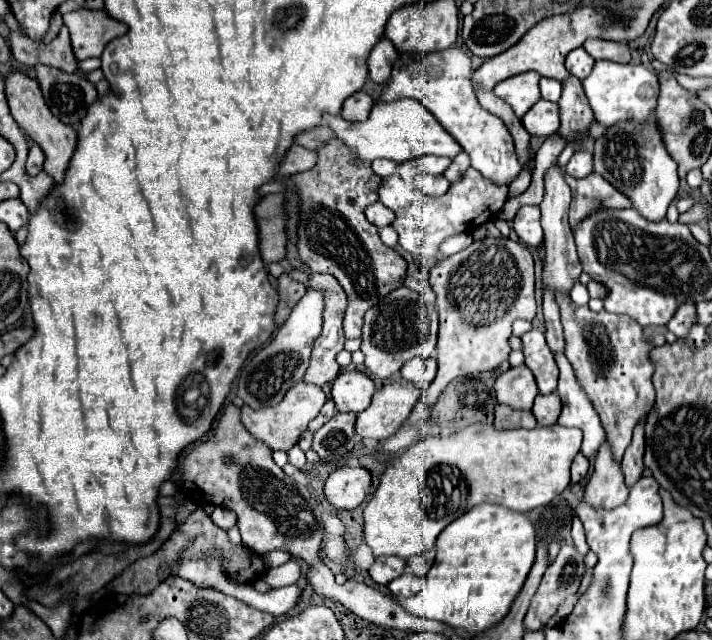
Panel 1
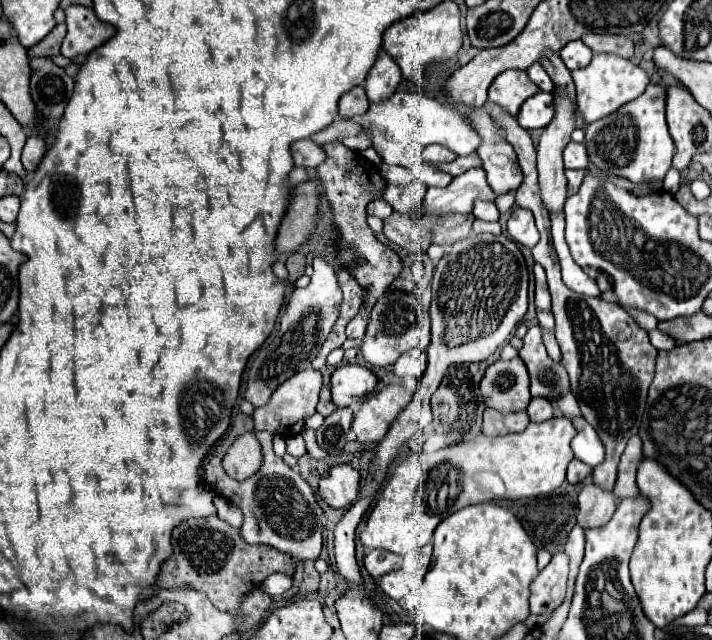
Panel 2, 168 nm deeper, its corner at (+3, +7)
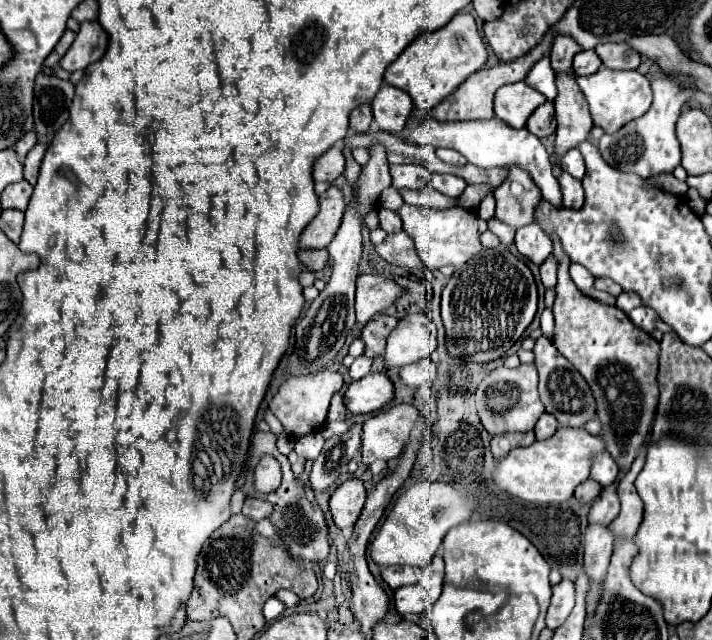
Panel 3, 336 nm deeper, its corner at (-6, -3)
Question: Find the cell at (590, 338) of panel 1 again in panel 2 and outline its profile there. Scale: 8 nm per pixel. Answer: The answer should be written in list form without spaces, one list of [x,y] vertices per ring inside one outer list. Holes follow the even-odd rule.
[[[494,102],[484,104],[492,120],[506,132],[506,140],[514,146],[518,154],[520,168],[524,172],[524,182],[516,190],[516,204],[528,208],[540,232],[540,242],[532,248],[534,260],[542,264],[548,276],[548,286],[552,294],[552,314],[556,318],[556,340],[562,350],[562,364],[568,370],[572,394],[576,396],[582,416],[596,428],[600,440],[606,448],[606,458],[600,466],[594,468],[594,482],[606,490],[614,488],[618,460],[626,448],[630,436],[638,434],[642,414],[646,408],[648,386],[654,378],[654,362],[658,350],[650,344],[648,332],[638,326],[638,322],[618,304],[604,302],[600,298],[576,294],[566,288],[560,276],[560,262],[552,246],[550,236],[550,216],[540,200],[538,190],[538,172],[536,172],[536,148],[530,134],[516,122],[516,118]]]

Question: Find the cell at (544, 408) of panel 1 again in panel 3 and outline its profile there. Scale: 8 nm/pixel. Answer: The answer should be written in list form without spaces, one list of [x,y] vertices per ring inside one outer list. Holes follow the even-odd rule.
[[[543,414],[535,424],[537,440],[547,440],[549,436],[555,434],[555,430],[557,430],[557,420],[555,420],[555,416],[549,416],[549,414]]]

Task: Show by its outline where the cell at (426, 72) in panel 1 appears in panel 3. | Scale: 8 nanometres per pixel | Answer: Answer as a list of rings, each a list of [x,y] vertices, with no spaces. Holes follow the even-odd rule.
[[[511,166],[509,178],[493,194],[497,200],[497,220],[513,228],[521,228],[533,222],[533,212],[537,202],[541,200],[541,192],[525,170]]]

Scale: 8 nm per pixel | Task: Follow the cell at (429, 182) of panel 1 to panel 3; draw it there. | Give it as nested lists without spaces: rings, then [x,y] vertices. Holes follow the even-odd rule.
[[[431,174],[431,182],[429,182],[437,192],[445,194],[445,196],[453,196],[453,198],[459,198],[461,192],[465,190],[467,182],[459,176],[453,176],[453,174]]]

